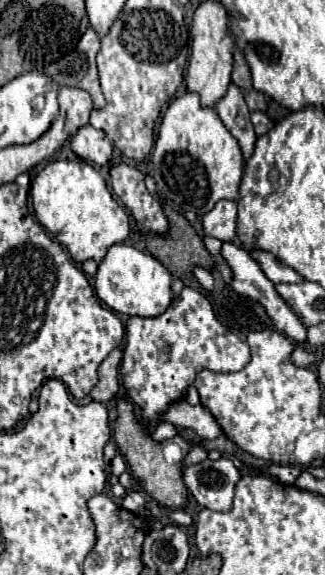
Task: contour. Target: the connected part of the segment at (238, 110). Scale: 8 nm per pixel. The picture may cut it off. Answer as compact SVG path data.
M235 83L229 85L225 97L215 105L215 109L217 109L221 121L225 123L225 127L239 141L239 145L243 149L243 159L249 159L257 135L255 135L251 119L249 119L249 107L245 105L245 99Z

